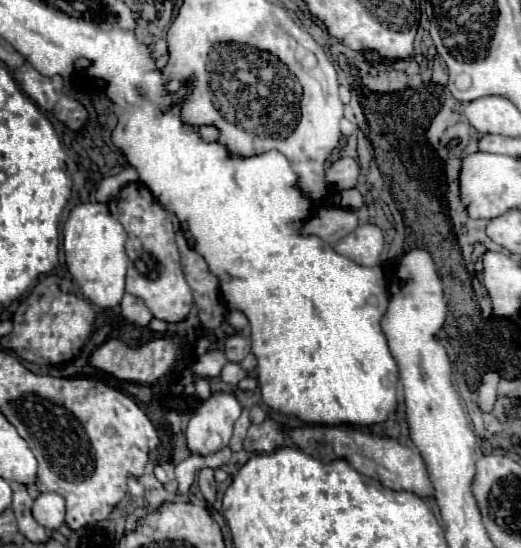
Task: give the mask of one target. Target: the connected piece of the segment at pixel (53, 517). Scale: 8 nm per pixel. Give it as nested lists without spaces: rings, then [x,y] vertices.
[[[54,492],[40,494],[32,506],[34,520],[48,530],[56,530],[64,524],[64,512],[66,512],[66,502],[64,498],[60,498],[60,494]]]

